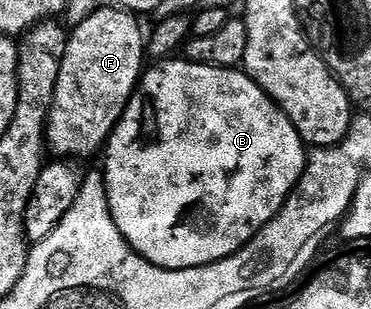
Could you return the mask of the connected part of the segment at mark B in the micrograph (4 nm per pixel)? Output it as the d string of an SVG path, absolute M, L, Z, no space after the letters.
M176 60L157 61L152 64L156 66L149 65L143 71L136 91L133 92L132 99L128 101L128 107L120 117L120 123L112 131L112 136L108 140L106 153L103 155L105 158L102 173L112 219L128 245L150 264L160 266L164 270L185 270L209 266L211 262L217 262L238 253L282 209L286 199L292 195L292 189L298 184L300 173L304 170L306 150L292 121L243 69L207 66L187 60L172 61Z

